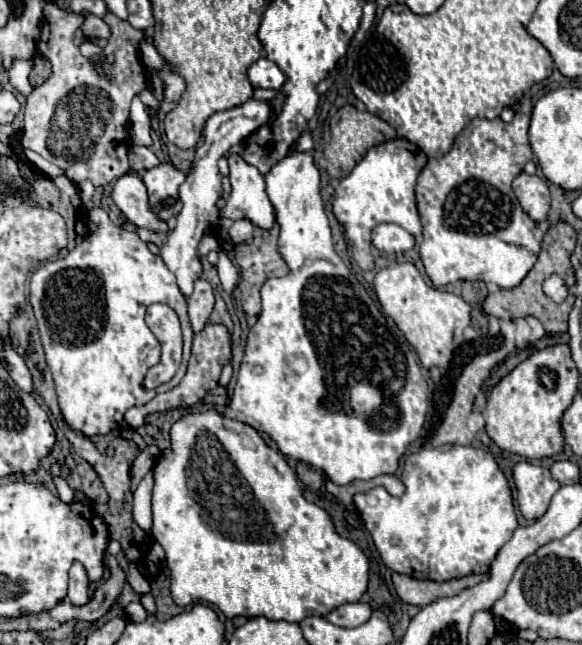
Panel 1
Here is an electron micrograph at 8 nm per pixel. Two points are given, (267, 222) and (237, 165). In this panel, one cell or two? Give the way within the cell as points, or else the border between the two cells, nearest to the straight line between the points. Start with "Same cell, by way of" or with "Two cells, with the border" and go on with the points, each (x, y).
Same cell, by way of (247, 193)

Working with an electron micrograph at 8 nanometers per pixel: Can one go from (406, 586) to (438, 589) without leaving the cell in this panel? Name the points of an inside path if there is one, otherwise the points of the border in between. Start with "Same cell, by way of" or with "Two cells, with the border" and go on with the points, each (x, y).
Same cell, by way of (422, 587)

